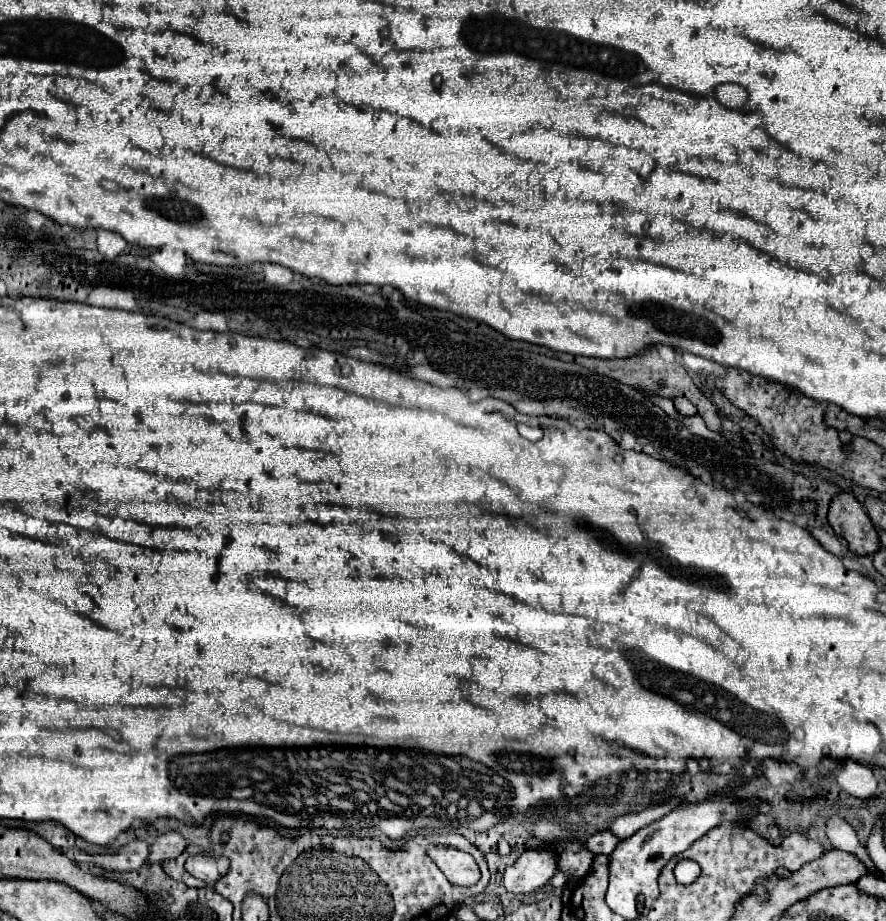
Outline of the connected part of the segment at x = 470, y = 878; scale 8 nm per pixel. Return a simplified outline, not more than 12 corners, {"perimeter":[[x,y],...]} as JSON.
{"perimeter":[[442,844],[426,852],[452,884],[472,886],[480,870],[470,854]]}

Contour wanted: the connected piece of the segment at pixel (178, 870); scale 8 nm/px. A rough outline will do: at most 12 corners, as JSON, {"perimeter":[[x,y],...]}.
{"perimeter":[[192,846],[176,860],[164,860],[162,868],[170,878],[188,886],[204,886],[184,870],[184,860],[202,848]]}

